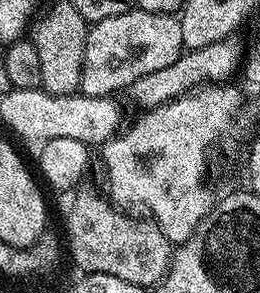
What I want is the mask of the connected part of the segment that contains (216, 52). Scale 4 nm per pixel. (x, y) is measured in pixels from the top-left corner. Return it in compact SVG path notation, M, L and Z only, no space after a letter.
M231 36L199 50L186 50L176 61L168 64L168 68L160 68L160 72L150 72L148 76L142 76L132 83L124 91L125 97L130 97L139 106L139 111L145 112L155 110L165 102L176 100L200 86L229 83L233 79L230 77L239 73L244 53L243 43L238 43L236 39L238 38Z

